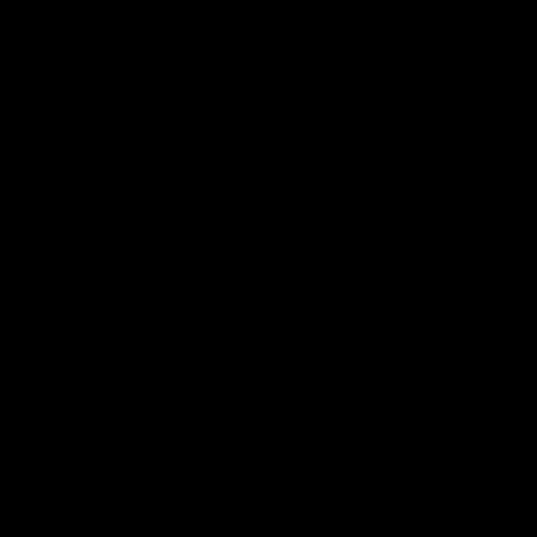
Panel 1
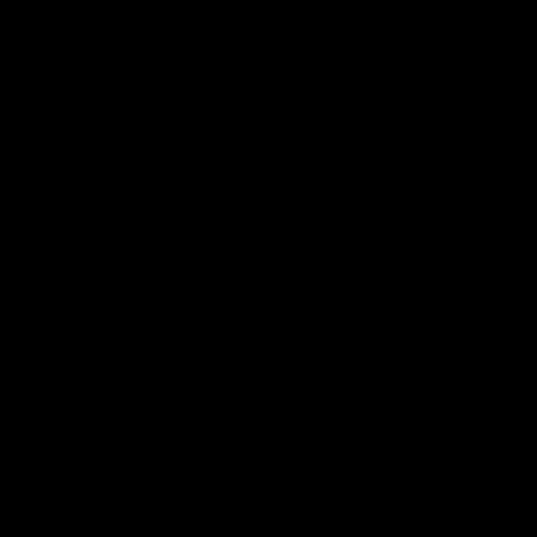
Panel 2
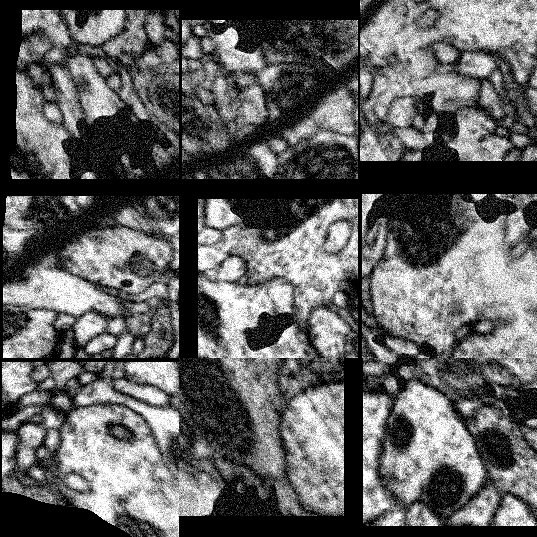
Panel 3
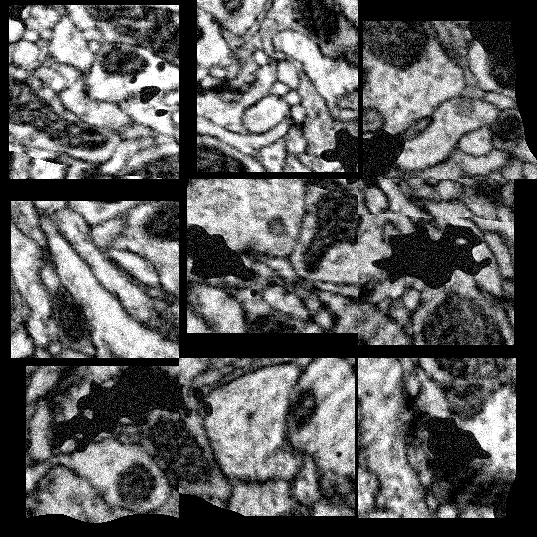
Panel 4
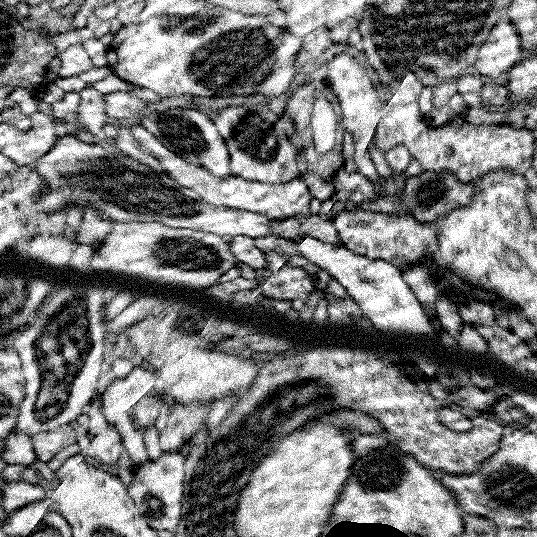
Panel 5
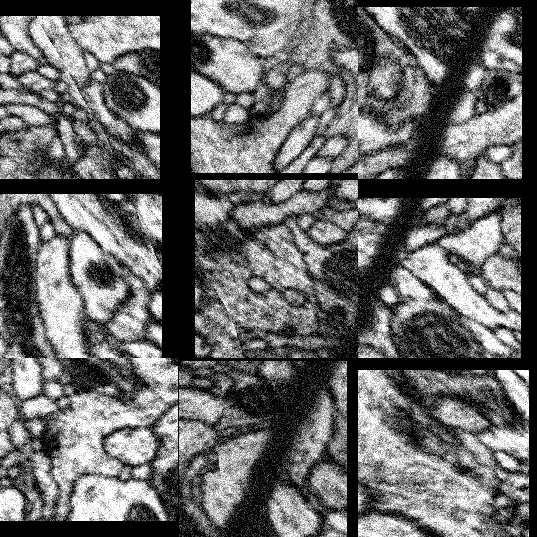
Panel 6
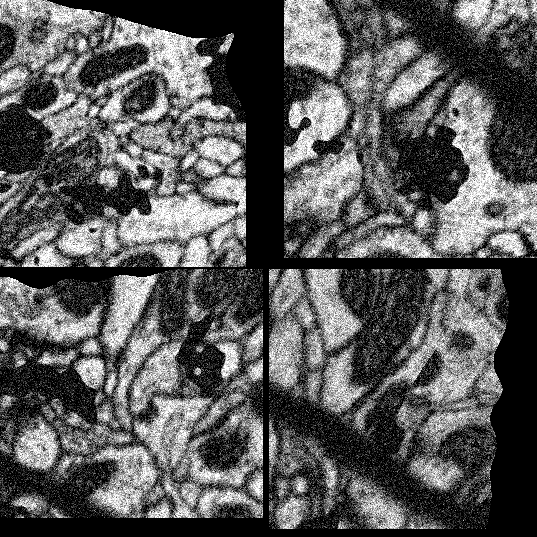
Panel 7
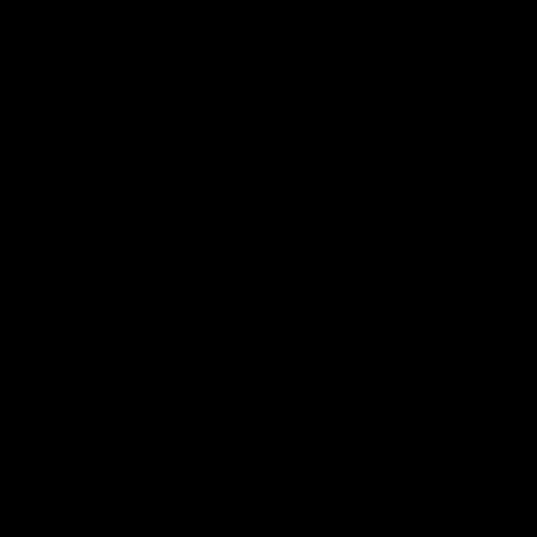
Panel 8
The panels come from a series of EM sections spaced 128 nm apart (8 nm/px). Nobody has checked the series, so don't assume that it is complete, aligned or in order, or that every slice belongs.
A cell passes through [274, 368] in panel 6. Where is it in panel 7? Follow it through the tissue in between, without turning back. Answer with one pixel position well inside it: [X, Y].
[432, 65]

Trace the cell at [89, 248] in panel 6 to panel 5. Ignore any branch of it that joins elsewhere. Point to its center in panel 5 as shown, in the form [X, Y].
[179, 262]

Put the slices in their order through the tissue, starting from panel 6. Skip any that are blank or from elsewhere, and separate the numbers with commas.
6, 4, 7, 3, 5

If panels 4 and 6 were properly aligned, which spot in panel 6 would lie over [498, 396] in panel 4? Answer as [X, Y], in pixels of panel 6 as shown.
[497, 393]

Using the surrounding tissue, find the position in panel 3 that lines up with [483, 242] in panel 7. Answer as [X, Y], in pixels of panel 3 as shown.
[514, 235]

